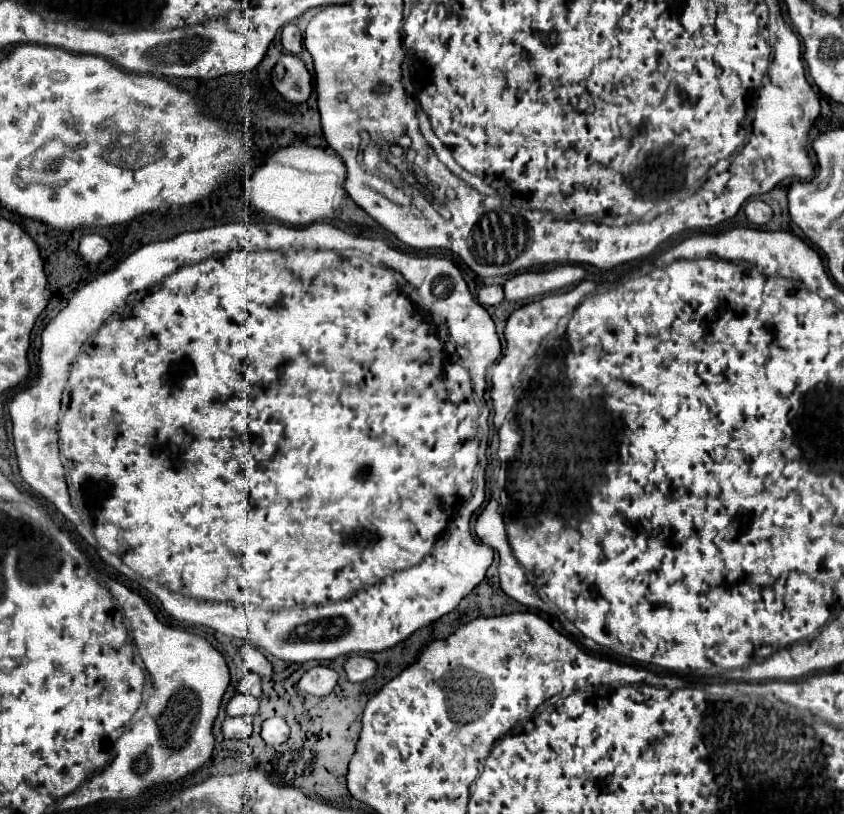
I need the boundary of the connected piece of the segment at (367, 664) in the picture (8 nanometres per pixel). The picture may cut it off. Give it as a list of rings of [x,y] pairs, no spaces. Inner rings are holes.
[[[354,654],[354,656],[348,656],[348,660],[344,664],[344,672],[346,672],[346,678],[350,682],[364,682],[364,680],[374,676],[376,662],[370,658]]]

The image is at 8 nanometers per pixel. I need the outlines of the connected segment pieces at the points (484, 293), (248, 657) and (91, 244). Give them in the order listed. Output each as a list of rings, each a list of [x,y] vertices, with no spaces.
[[[500,284],[494,286],[482,286],[478,292],[478,302],[482,306],[496,306],[504,300],[504,288]]]
[[[244,644],[238,648],[238,654],[242,656],[242,660],[250,672],[256,672],[258,676],[270,676],[272,674],[270,660],[260,650],[256,650],[254,646]]]
[[[84,234],[78,250],[80,250],[80,256],[88,262],[102,262],[110,252],[110,244],[106,238],[98,234]]]

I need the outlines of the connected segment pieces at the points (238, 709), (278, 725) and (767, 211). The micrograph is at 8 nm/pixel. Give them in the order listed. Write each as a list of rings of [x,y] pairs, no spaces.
[[[236,692],[230,702],[228,702],[228,708],[226,708],[226,714],[228,716],[254,716],[258,712],[258,698],[254,696],[246,696],[246,694],[240,694]]]
[[[268,718],[264,724],[262,724],[262,738],[266,744],[282,744],[288,740],[288,734],[290,734],[290,728],[288,724],[282,720],[282,718]]]
[[[750,200],[744,206],[744,212],[752,224],[766,224],[772,218],[772,208],[762,200]]]

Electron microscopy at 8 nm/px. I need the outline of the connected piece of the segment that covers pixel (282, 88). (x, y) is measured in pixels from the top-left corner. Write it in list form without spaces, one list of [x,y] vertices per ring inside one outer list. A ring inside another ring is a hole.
[[[284,54],[272,70],[272,84],[284,100],[304,104],[312,94],[312,74],[294,54]]]

